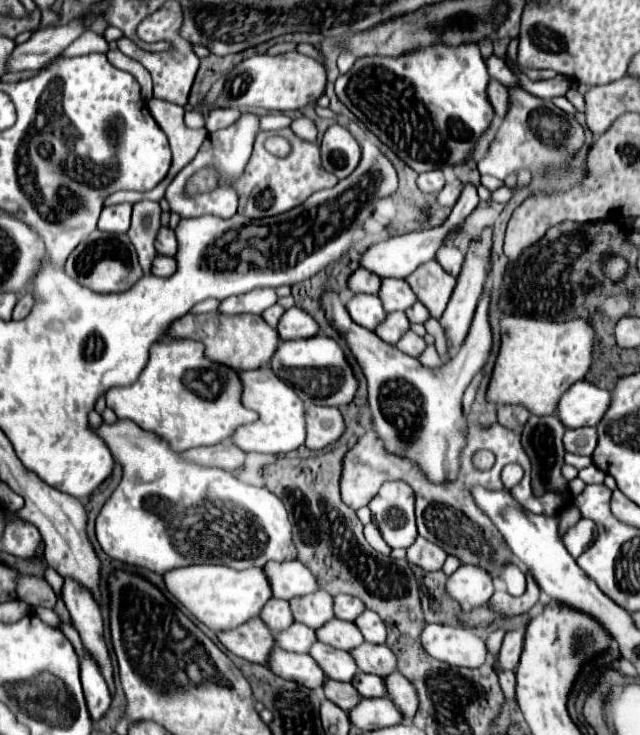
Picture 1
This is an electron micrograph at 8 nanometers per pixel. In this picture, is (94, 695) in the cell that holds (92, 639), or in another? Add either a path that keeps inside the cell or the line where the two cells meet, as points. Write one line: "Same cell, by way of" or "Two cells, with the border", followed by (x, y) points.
Two cells, with the border (85, 651), (99, 666), (99, 671), (107, 682), (112, 698)

